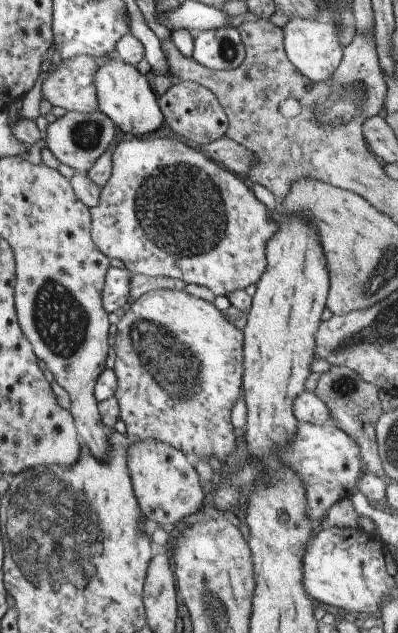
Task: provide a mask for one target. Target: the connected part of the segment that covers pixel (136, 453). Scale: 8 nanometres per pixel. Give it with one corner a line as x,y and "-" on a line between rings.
142,440
130,444
126,465
136,503
145,518
157,522
168,532
179,520
188,522
186,516
200,513
206,489
198,479
189,456
165,443

